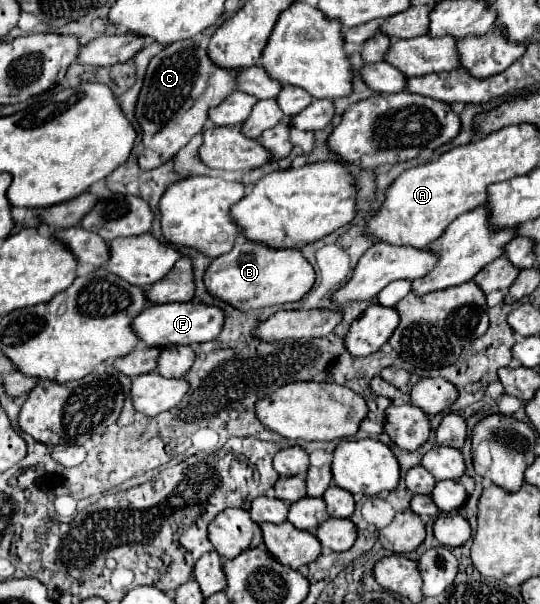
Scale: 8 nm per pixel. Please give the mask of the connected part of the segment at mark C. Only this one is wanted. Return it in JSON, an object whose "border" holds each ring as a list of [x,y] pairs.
{"border":[[[191,39],[167,45],[155,55],[147,67],[143,89],[137,101],[137,121],[143,129],[143,153],[139,155],[141,169],[155,169],[167,163],[175,153],[189,143],[189,139],[203,131],[209,119],[209,109],[217,107],[235,91],[235,75],[239,71],[227,71],[215,67],[207,59],[207,51],[195,45]]]}

